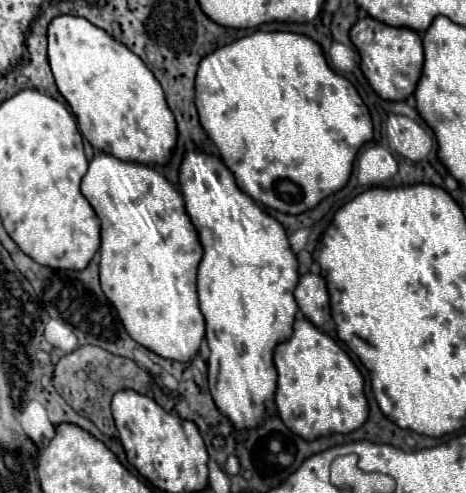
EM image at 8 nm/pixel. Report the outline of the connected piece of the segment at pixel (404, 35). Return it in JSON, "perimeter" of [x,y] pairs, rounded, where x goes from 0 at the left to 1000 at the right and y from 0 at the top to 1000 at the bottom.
{"perimeter":[[[783,34],[753,59],[753,83],[775,112],[775,144],[800,185],[830,205],[869,205],[903,156],[908,140],[908,87],[903,71],[886,59],[852,59],[809,39]]]}

